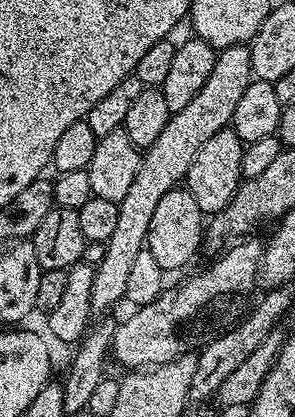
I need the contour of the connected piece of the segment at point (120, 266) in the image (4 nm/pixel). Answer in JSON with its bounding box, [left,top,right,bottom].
[91,44,253,314]

